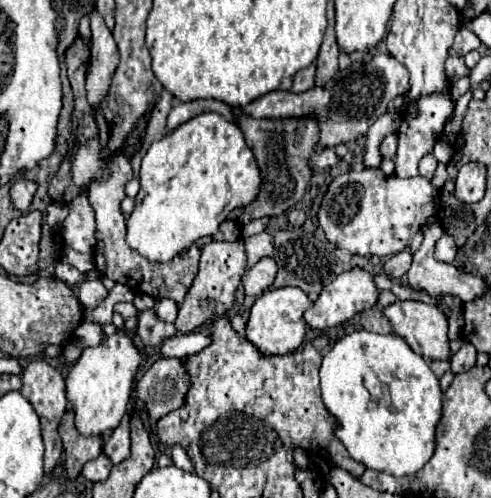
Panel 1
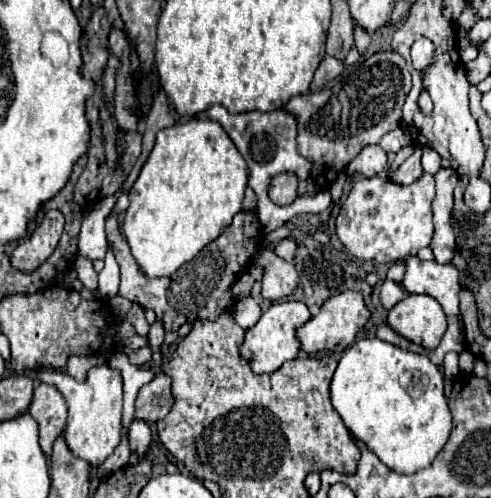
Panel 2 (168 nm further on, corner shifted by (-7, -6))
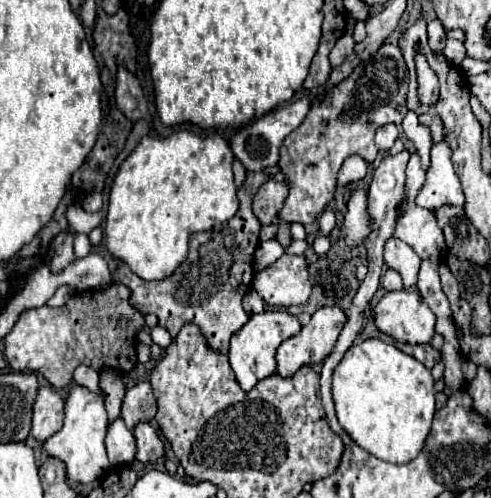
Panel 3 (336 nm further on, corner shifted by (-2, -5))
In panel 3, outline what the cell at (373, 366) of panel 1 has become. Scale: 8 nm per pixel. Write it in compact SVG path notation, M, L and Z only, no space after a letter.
M378 338L356 342L334 368L332 396L342 428L376 458L406 464L422 452L434 418L436 392L430 370L416 358Z

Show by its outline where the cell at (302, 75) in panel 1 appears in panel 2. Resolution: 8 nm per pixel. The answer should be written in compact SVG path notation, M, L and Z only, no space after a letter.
M325 55L325 59L323 59L321 65L317 67L315 77L313 77L313 81L311 81L311 91L317 91L317 89L321 89L325 83L333 81L343 69L345 69L345 63L343 63L341 59Z

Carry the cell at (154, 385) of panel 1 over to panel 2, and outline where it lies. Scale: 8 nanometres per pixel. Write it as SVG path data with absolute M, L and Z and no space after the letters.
M157 373L155 379L139 389L135 401L135 419L143 419L147 423L155 423L163 419L167 411L171 411L173 395L171 395L171 379L167 375Z

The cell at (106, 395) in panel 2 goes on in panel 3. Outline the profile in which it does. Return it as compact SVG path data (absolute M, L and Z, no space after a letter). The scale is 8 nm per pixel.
M72 386L64 406L64 426L44 442L44 448L50 456L66 462L66 472L70 482L94 482L108 468L108 456L104 450L104 436L108 432L108 414L104 408L102 392L90 392L82 386Z

